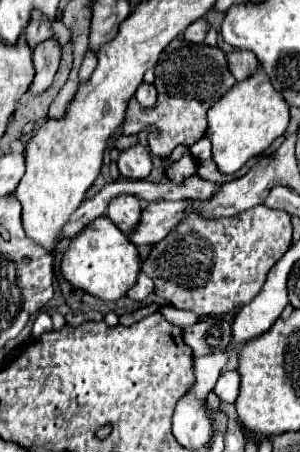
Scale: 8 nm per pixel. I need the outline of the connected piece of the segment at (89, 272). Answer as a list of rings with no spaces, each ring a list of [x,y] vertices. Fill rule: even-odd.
[[[108,216],[96,218],[90,226],[84,228],[82,234],[78,234],[68,252],[62,258],[62,274],[64,278],[76,286],[86,290],[88,294],[102,298],[106,302],[116,302],[128,294],[128,290],[136,284],[140,268],[142,268],[142,258],[138,254],[138,248],[110,222]]]

